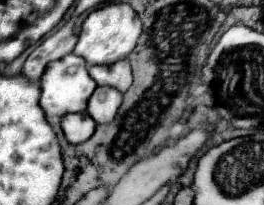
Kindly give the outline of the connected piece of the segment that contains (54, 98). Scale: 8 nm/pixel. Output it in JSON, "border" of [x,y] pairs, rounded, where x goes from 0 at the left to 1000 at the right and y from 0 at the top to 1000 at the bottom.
{"border":[[[258,263],[174,322],[159,361],[152,517],[182,576],[318,546],[356,429],[364,400],[341,380],[326,302],[303,273]]]}

